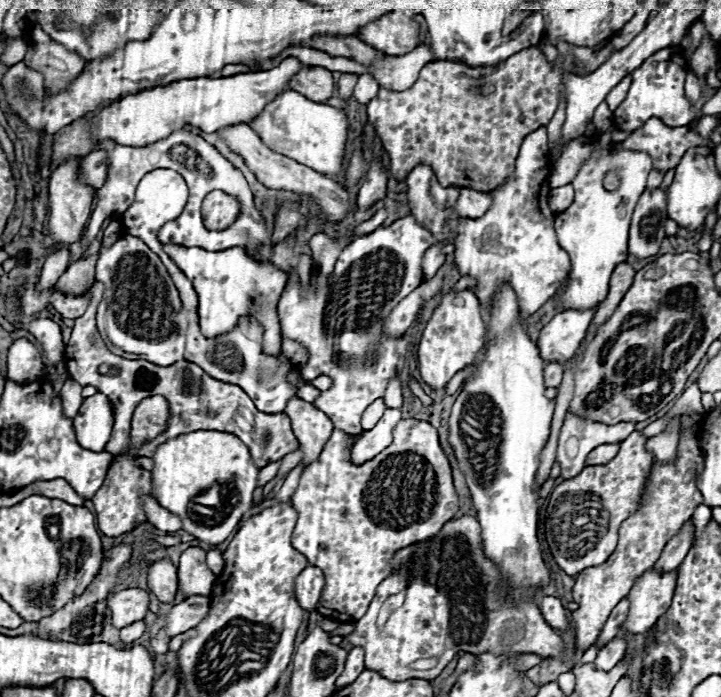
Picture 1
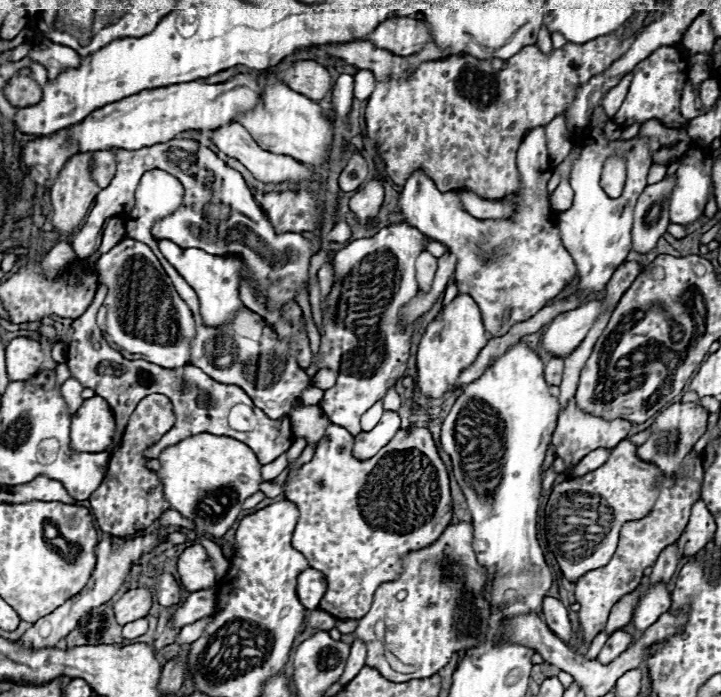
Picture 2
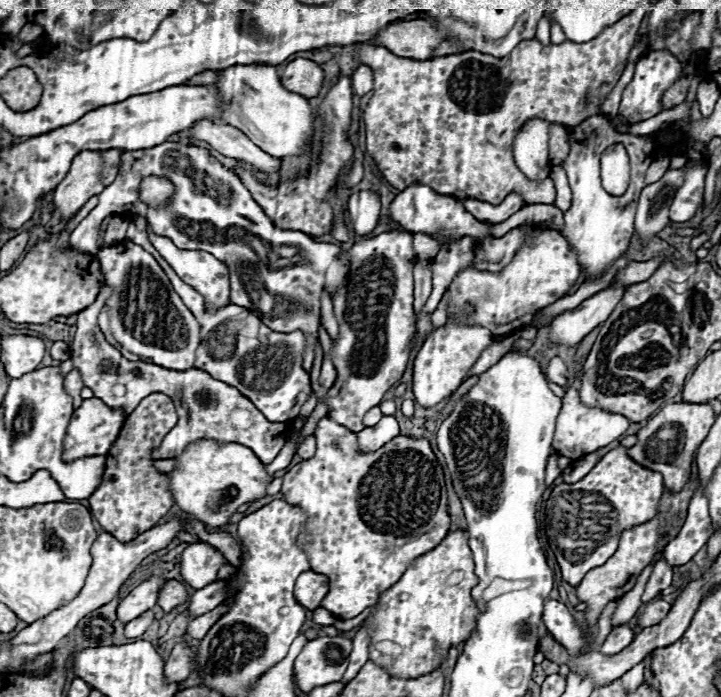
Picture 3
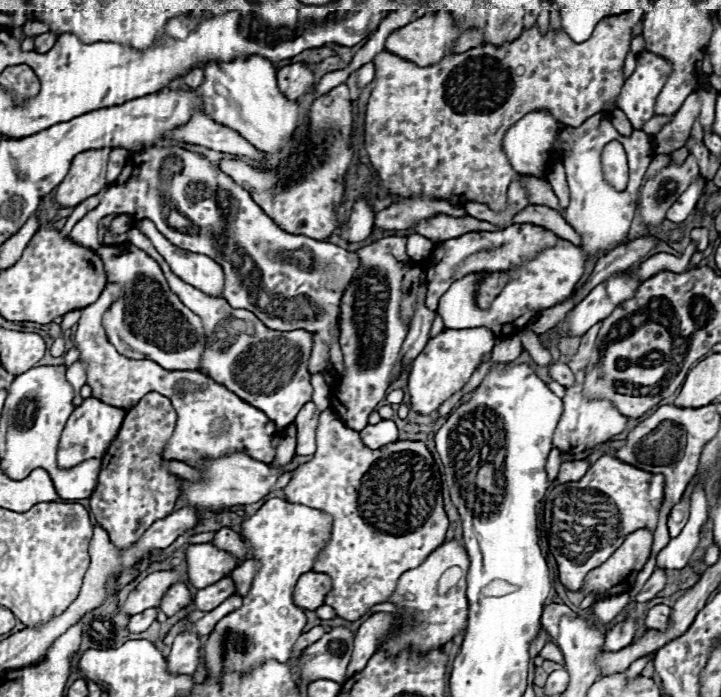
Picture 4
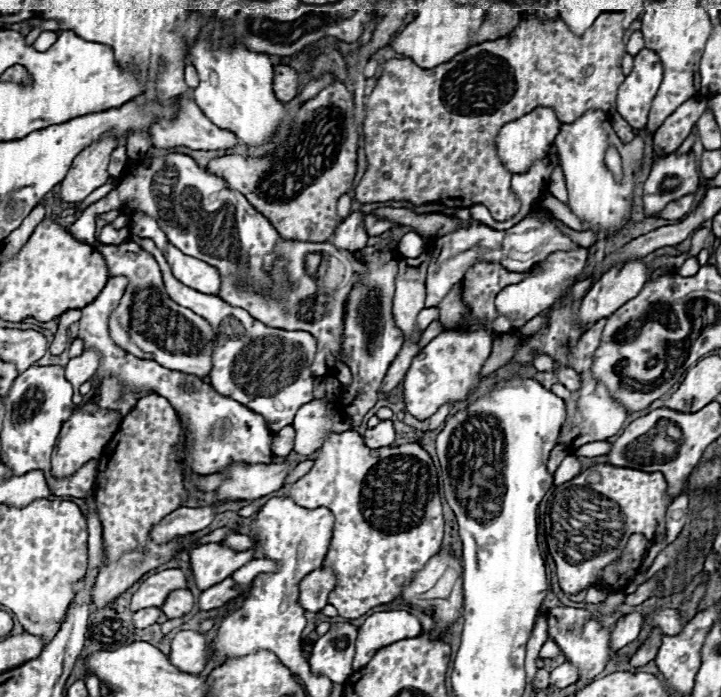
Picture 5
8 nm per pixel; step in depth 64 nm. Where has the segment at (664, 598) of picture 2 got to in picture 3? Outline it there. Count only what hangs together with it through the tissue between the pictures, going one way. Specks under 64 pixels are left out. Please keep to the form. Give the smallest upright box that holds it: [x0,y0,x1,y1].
[640,600,670,628]

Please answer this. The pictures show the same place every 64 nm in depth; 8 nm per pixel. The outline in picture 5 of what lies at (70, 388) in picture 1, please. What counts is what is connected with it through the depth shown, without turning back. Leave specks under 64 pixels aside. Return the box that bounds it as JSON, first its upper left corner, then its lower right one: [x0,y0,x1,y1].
[66,350,98,404]

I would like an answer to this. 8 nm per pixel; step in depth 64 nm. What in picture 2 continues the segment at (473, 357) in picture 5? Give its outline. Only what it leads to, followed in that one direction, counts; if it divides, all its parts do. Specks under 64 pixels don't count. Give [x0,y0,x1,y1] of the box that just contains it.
[416,296,490,400]

